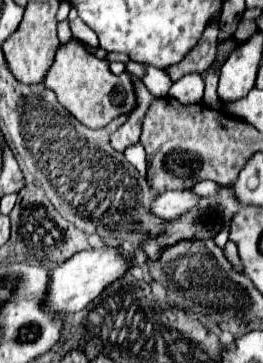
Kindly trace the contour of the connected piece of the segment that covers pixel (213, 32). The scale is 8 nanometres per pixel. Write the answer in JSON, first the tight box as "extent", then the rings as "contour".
{"extent":[168,18,220,80],"contour":[[[212,18],[210,24],[206,26],[202,38],[198,40],[198,44],[174,66],[168,68],[170,72],[170,78],[172,80],[178,80],[180,76],[184,76],[186,72],[204,72],[217,55],[217,40],[219,30],[220,18]]]}

